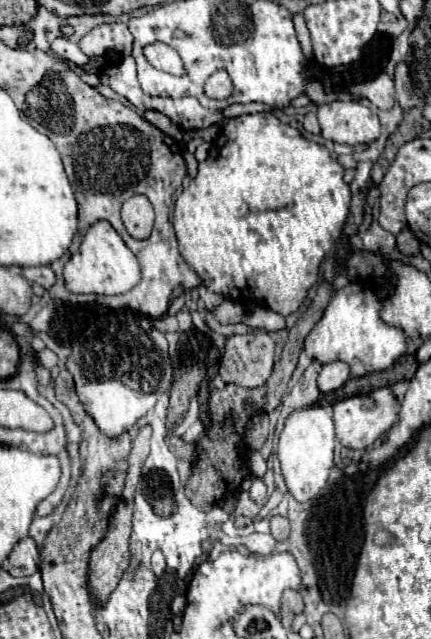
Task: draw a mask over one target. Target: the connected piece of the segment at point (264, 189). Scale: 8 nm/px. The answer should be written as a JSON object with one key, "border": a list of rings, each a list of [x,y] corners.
{"border":[[[261,112],[261,114],[245,114],[245,116],[237,116],[227,120],[227,124],[223,126],[221,134],[213,140],[213,146],[209,150],[209,156],[205,162],[199,162],[199,174],[195,176],[195,180],[191,180],[197,186],[197,194],[209,194],[209,202],[197,202],[197,194],[193,190],[193,186],[189,184],[181,196],[175,200],[175,210],[173,210],[173,228],[177,232],[177,240],[179,240],[179,250],[183,254],[183,258],[187,260],[187,264],[199,272],[200,278],[203,278],[203,284],[217,294],[223,294],[225,298],[233,300],[233,302],[255,302],[259,306],[267,306],[271,310],[275,310],[281,316],[289,316],[293,312],[299,310],[299,306],[303,304],[307,290],[315,284],[317,274],[319,274],[319,264],[325,258],[325,254],[333,248],[333,242],[341,236],[343,232],[343,222],[349,214],[349,202],[351,202],[351,190],[349,186],[343,182],[343,166],[331,158],[331,154],[327,152],[325,146],[309,142],[301,136],[301,132],[297,128],[291,128],[289,124],[281,124],[271,112]]]}

